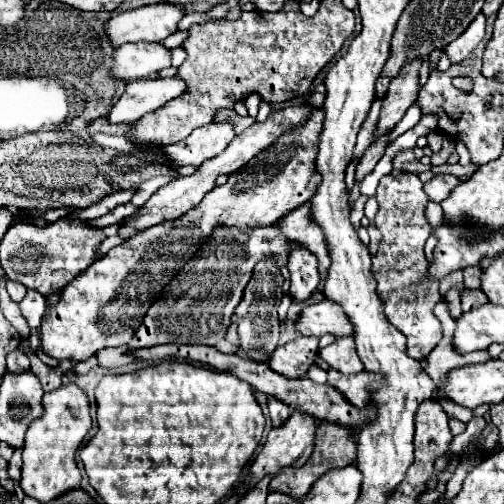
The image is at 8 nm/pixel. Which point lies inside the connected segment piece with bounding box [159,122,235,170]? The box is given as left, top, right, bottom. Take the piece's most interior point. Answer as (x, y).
(201, 144)

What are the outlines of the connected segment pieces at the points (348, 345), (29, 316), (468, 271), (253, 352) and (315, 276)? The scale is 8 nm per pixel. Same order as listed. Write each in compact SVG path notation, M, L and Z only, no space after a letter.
M343 336L343 340L335 340L333 344L319 350L319 356L335 370L345 376L357 374L363 370L363 362L357 356L355 342L351 336Z
M29 290L27 296L21 300L21 312L23 312L29 328L37 330L43 314L45 314L45 296L41 292Z
M477 264L477 266L467 266L463 270L463 276L465 276L465 286L467 288L479 288L481 284L481 274L483 274L483 268Z
M271 256L267 260L261 260L255 270L253 276L243 292L243 298L239 302L239 306L235 308L235 316L239 322L239 338L241 338L241 350L257 362L265 362L265 356L271 356L273 348L277 348L277 340L279 340L279 318L277 318L277 308L281 304L281 286L283 286L283 274L277 266L277 260Z
M295 242L295 248L291 248L289 272L291 272L291 290L289 292L297 300L307 300L321 282L317 256L299 242Z

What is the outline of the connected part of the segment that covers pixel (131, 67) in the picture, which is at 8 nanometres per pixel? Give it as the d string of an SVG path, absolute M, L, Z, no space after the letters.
M123 44L115 48L109 76L121 82L133 82L139 78L155 76L167 66L171 66L171 54L161 44Z

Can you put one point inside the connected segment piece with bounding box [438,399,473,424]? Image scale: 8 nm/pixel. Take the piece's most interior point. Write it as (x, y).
(454, 410)

